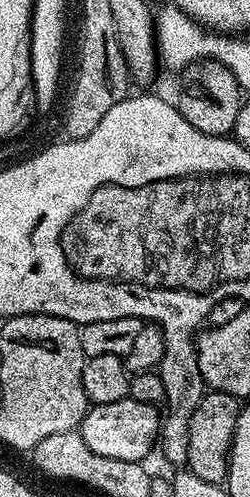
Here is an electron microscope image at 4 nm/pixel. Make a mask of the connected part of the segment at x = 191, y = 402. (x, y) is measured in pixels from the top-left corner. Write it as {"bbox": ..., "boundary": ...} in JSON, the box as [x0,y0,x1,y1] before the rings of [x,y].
{"bbox":[158,323,205,465],"boundary":[[[166,323],[163,333],[163,360],[158,365],[158,373],[165,385],[165,414],[161,419],[161,447],[163,455],[175,465],[186,464],[189,457],[189,421],[197,405],[201,405],[205,394],[205,384],[193,354],[193,331],[179,331],[179,323]]]}

